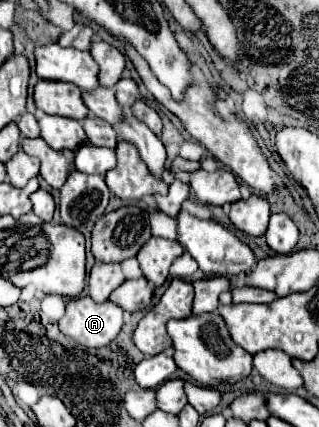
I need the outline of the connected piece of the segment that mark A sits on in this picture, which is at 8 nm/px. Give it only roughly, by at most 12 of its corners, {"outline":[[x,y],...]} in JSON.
{"outline":[[67,302],[59,330],[85,348],[117,338],[123,308]]}

